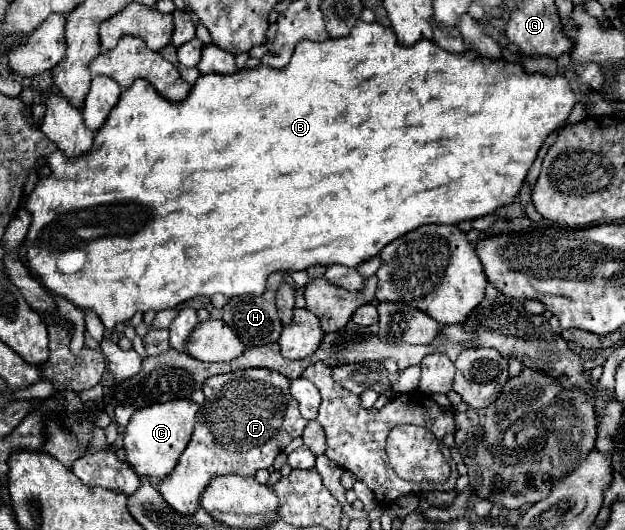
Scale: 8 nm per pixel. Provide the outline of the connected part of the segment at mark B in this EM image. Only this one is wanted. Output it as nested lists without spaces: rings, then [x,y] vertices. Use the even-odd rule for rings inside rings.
[[[357,21],[355,29],[341,39],[327,39],[321,43],[301,41],[283,69],[271,69],[261,63],[255,69],[241,69],[233,75],[199,75],[189,97],[177,103],[163,99],[149,81],[137,79],[121,93],[109,119],[97,131],[89,155],[69,159],[63,157],[61,151],[55,151],[47,157],[51,177],[39,177],[37,187],[25,201],[25,209],[33,215],[33,223],[23,241],[27,247],[27,265],[41,277],[47,289],[81,309],[93,309],[107,329],[129,321],[137,311],[171,309],[197,295],[259,295],[265,291],[267,277],[275,271],[293,273],[311,265],[327,267],[333,263],[357,267],[365,259],[379,255],[379,251],[397,237],[421,225],[455,225],[511,205],[547,135],[565,125],[575,103],[577,97],[565,75],[547,77],[541,73],[525,73],[519,63],[487,59],[475,51],[447,53],[429,39],[403,47],[397,43],[393,29],[377,21]]]

